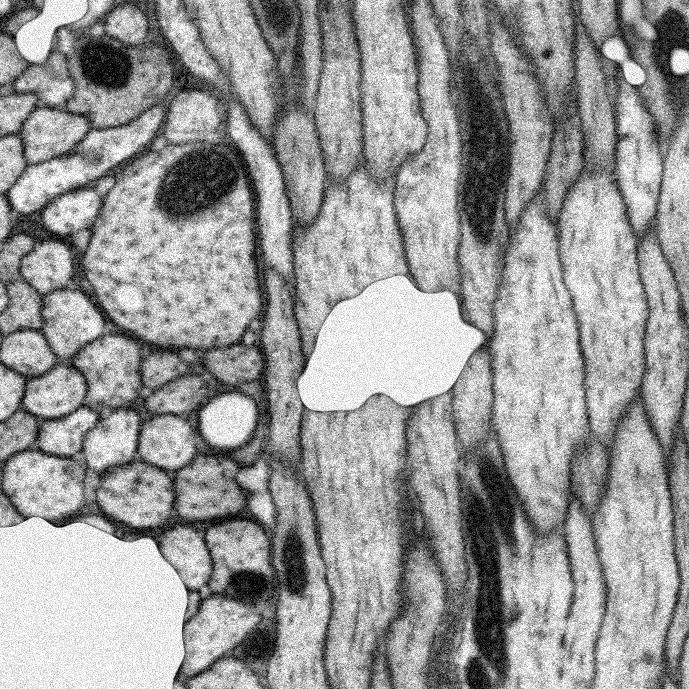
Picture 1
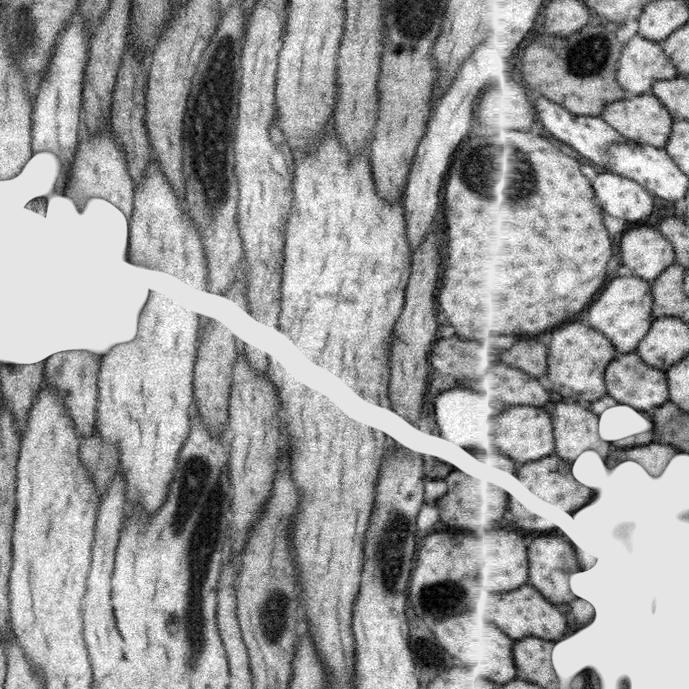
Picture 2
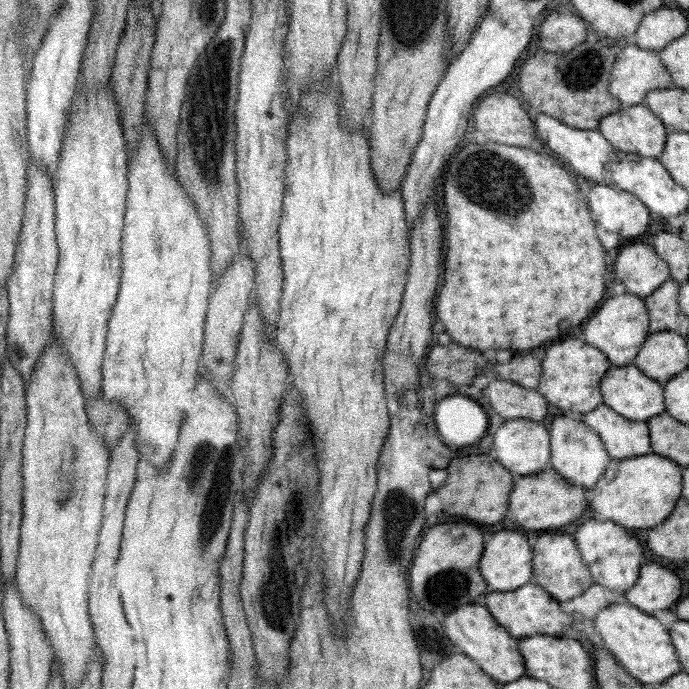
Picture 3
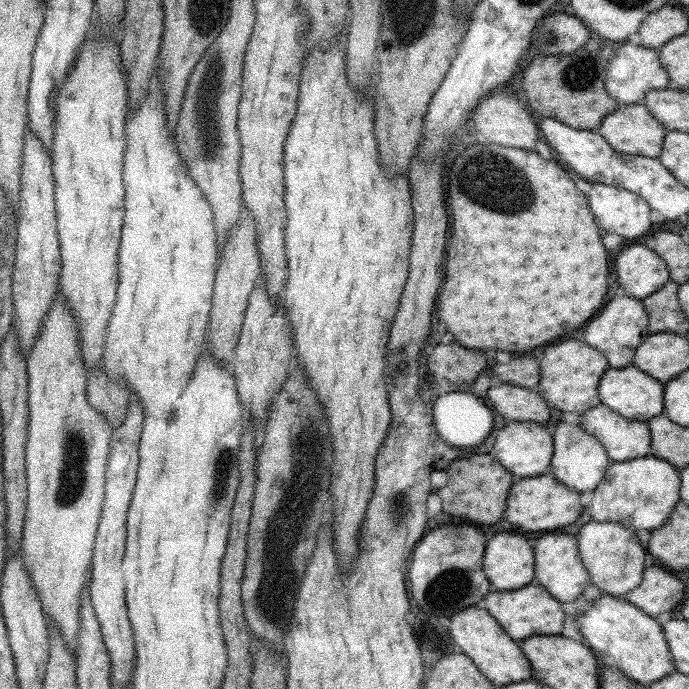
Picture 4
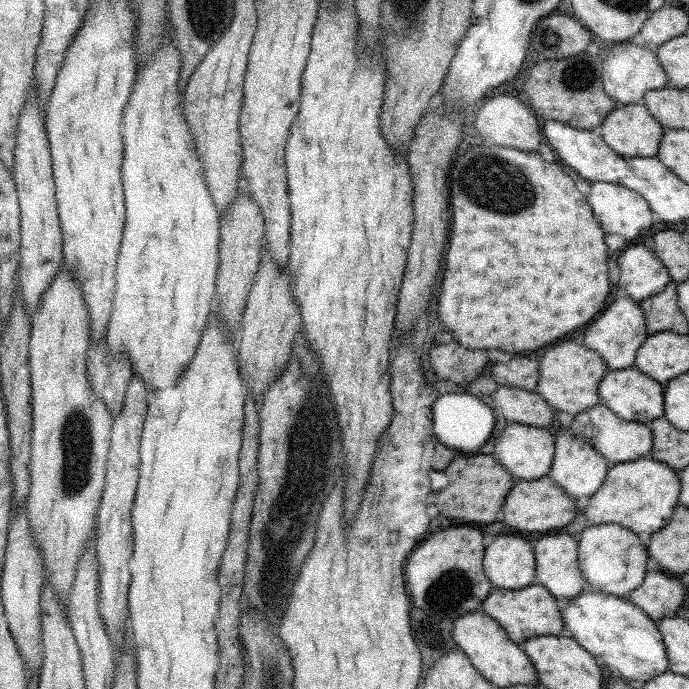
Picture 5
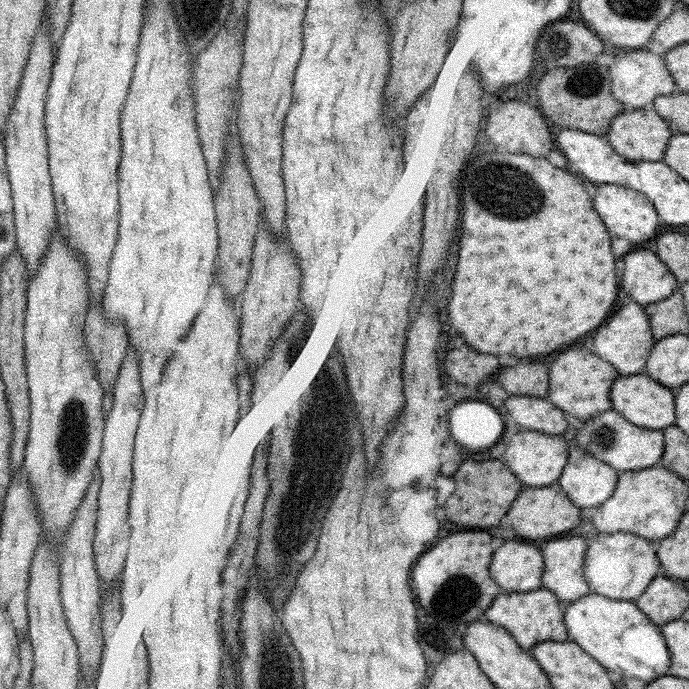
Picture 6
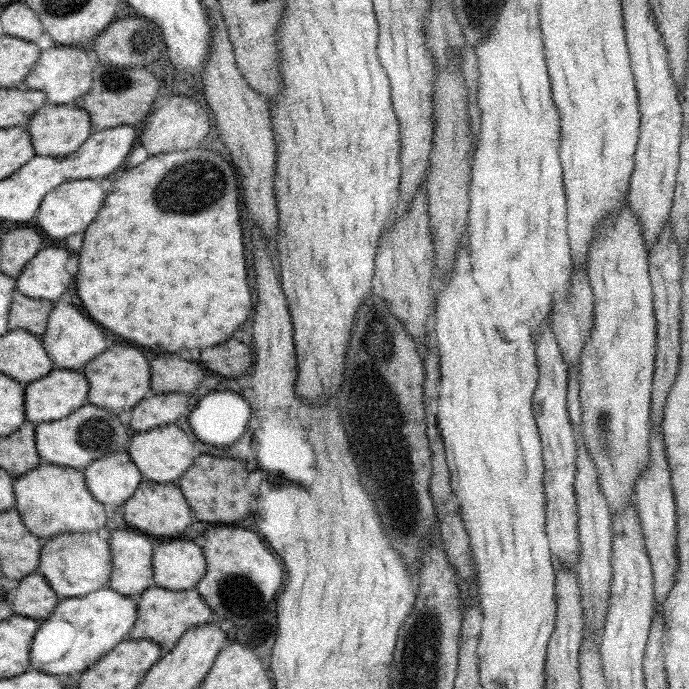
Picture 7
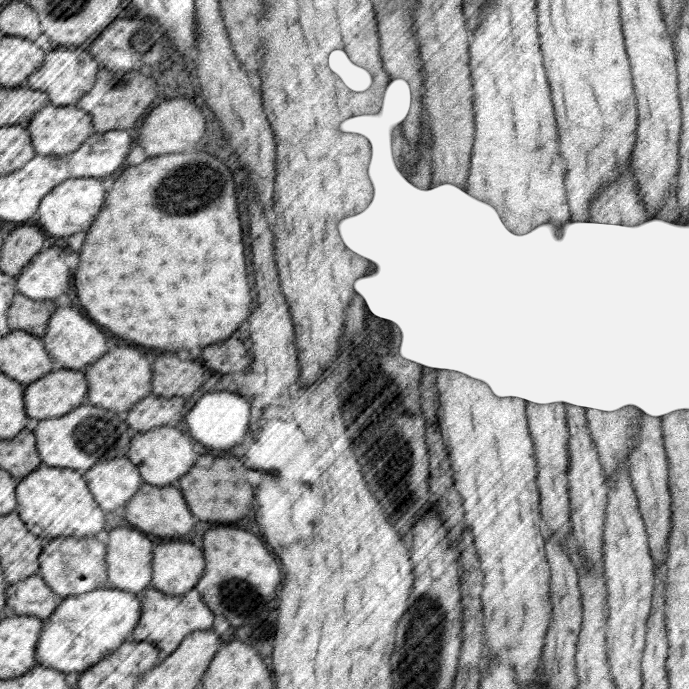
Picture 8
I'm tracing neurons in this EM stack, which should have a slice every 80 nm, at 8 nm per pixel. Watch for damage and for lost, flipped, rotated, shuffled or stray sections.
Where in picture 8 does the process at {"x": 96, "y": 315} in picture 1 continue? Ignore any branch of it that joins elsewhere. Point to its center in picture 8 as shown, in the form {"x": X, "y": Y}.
{"x": 73, "y": 343}

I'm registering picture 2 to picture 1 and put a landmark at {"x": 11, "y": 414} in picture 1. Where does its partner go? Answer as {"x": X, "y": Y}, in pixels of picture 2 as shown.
{"x": 680, "y": 404}

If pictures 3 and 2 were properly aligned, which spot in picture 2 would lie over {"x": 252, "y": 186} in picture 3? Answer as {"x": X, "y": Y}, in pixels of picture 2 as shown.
{"x": 256, "y": 183}

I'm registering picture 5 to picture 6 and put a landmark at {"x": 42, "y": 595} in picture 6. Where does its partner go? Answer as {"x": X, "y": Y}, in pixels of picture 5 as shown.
{"x": 52, "y": 600}

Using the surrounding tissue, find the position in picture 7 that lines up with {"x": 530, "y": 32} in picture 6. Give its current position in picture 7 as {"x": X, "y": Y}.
{"x": 167, "y": 27}

